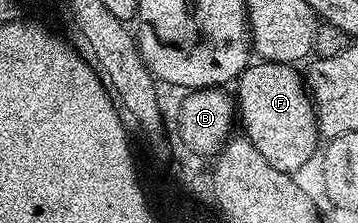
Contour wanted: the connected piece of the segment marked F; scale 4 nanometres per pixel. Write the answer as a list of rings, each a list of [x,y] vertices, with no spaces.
[[[254,61],[236,80],[236,111],[240,117],[242,114],[245,138],[256,145],[256,150],[268,165],[272,165],[272,169],[287,173],[298,173],[320,151],[314,100],[310,97],[305,78],[294,71],[297,70],[289,63]]]

